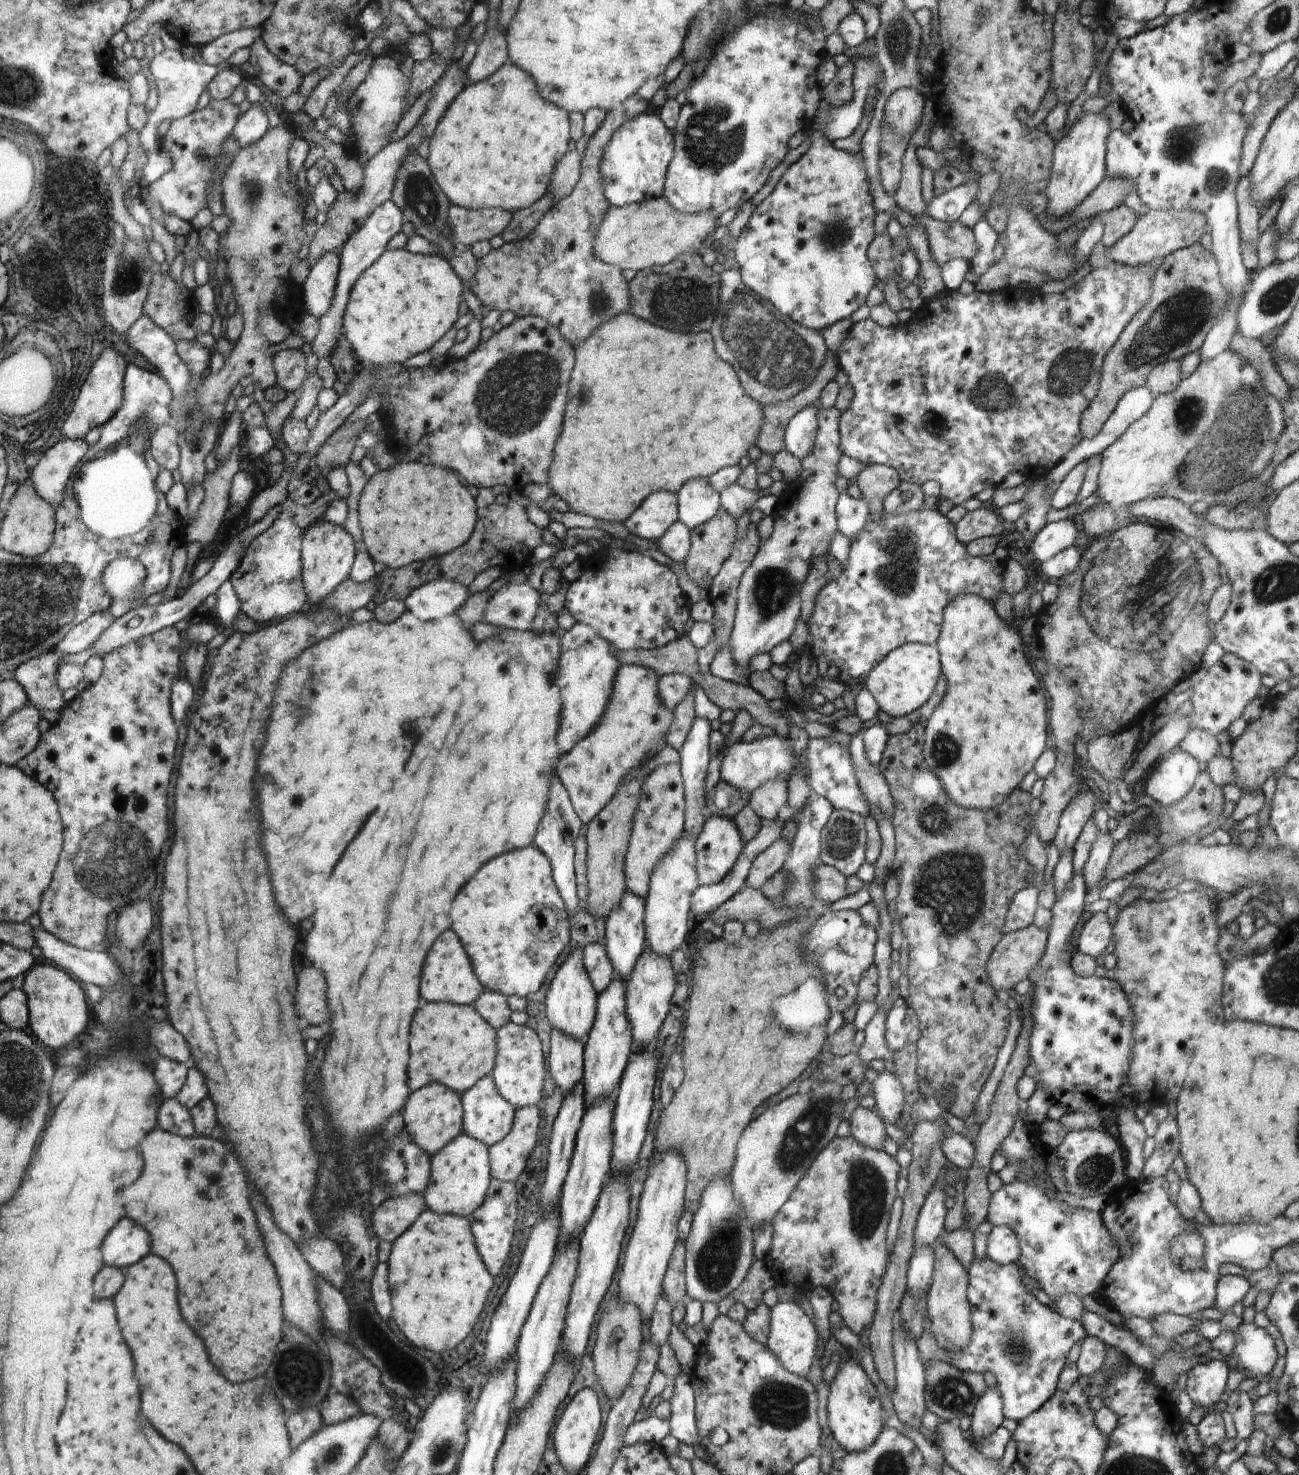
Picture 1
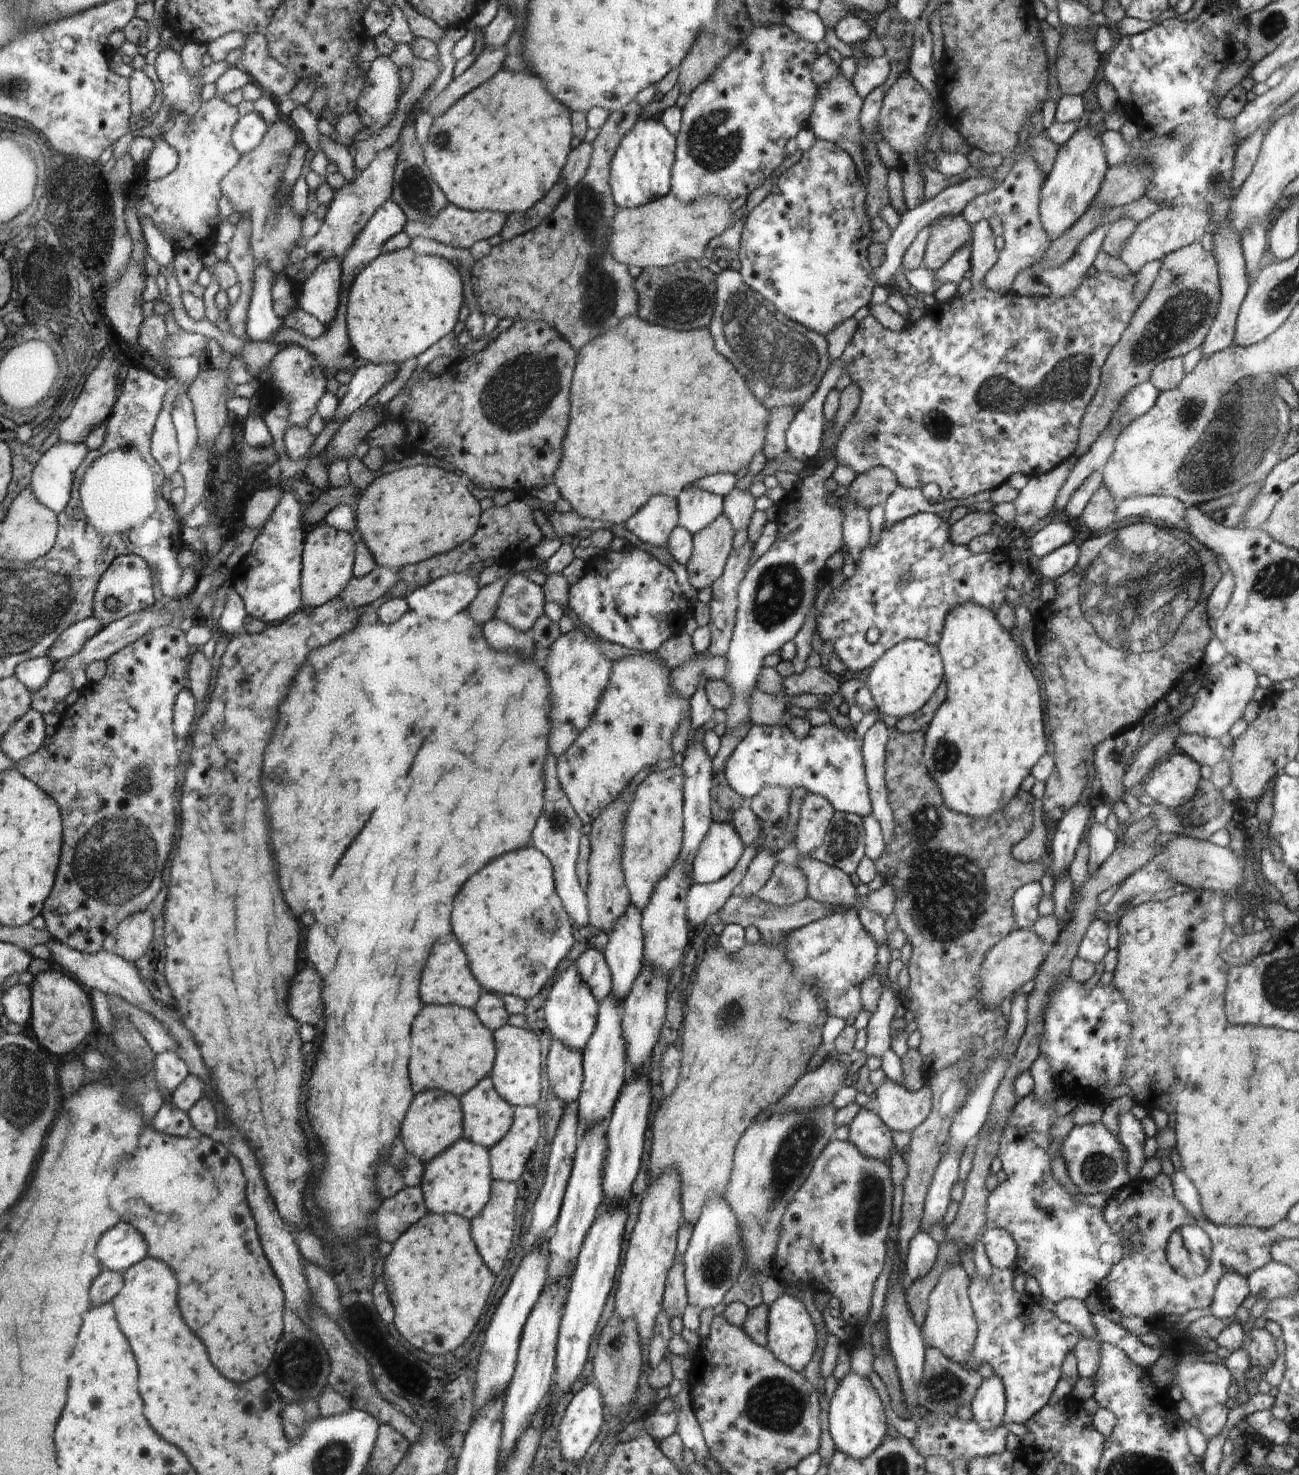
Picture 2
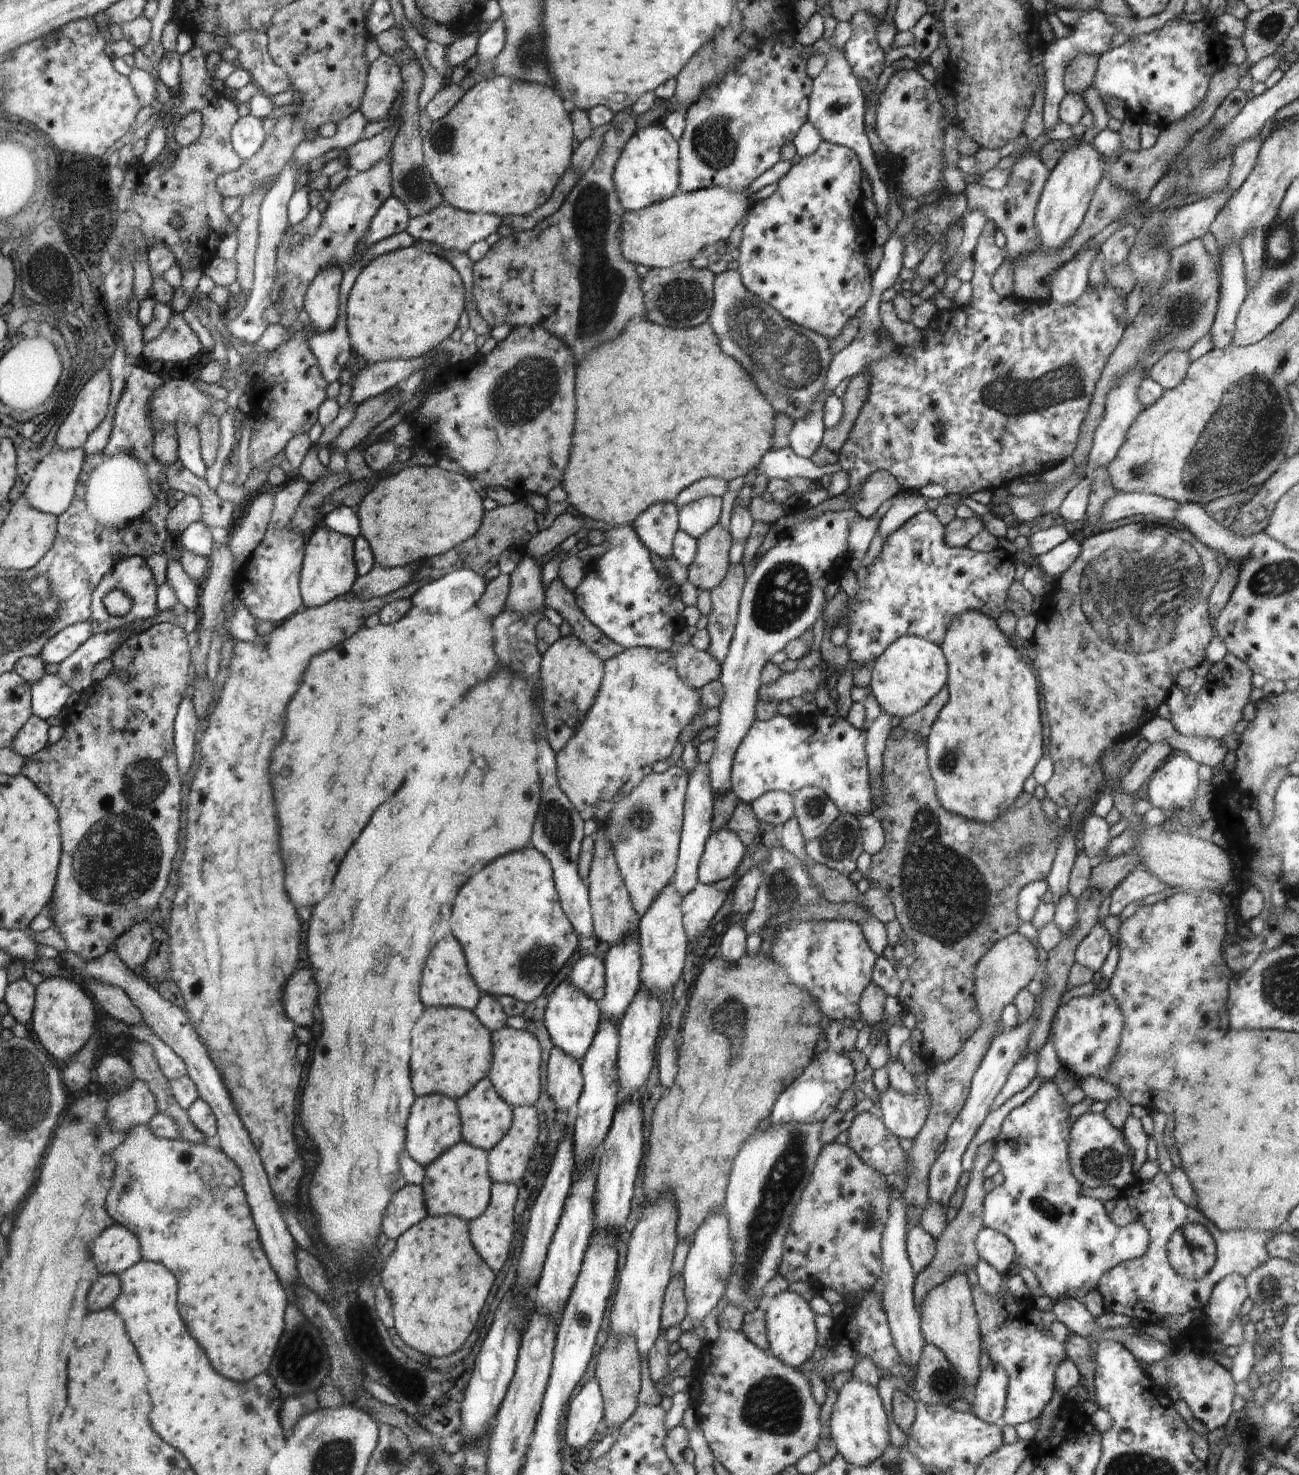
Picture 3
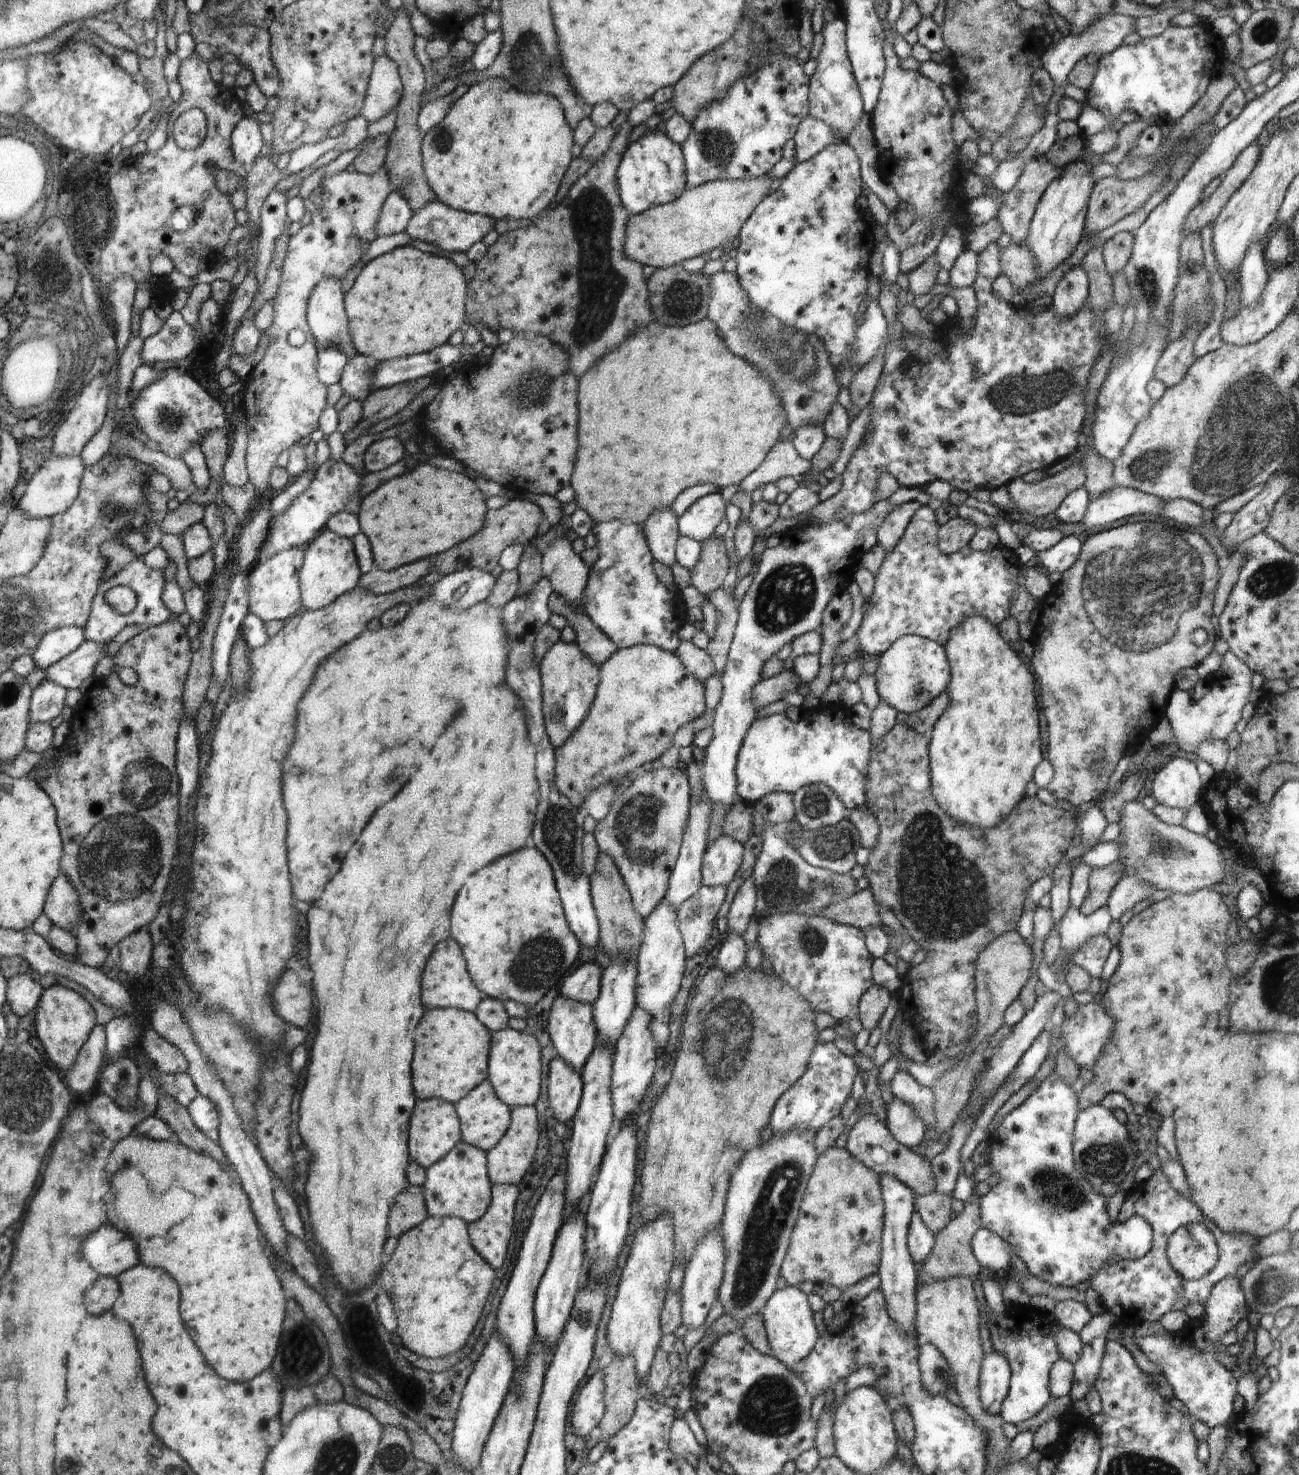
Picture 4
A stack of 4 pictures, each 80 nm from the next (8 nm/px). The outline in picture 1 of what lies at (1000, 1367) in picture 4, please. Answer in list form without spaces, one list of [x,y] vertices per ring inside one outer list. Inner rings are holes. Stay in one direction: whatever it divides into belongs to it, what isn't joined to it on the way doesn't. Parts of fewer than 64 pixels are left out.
[[[997,1386],[986,1388],[978,1398],[976,1408],[972,1412],[972,1427],[969,1431],[974,1440],[982,1440],[993,1435],[1004,1422],[1003,1396]]]

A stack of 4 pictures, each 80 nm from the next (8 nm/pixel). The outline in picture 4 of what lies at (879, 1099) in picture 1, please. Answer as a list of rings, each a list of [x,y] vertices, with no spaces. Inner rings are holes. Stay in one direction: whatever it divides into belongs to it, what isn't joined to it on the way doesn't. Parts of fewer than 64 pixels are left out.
[[[896,1097],[887,1105],[884,1124],[892,1136],[909,1149],[918,1146],[926,1138],[924,1120],[916,1116],[916,1110],[910,1104]]]

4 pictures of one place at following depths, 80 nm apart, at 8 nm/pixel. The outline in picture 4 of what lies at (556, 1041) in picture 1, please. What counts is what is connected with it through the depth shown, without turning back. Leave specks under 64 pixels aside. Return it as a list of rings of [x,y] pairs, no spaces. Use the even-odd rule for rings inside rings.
[[[562,1058],[550,1062],[548,1101],[554,1118],[560,1124],[574,1120],[580,1106],[582,1091],[580,1074],[570,1068]]]

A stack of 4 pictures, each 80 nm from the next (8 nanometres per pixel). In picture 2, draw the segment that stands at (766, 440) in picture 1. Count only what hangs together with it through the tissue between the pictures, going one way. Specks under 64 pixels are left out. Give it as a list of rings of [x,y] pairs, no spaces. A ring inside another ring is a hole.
[[[772,408],[767,424],[767,442],[762,448],[766,459],[773,460],[788,451],[787,430],[797,414],[796,408]]]

